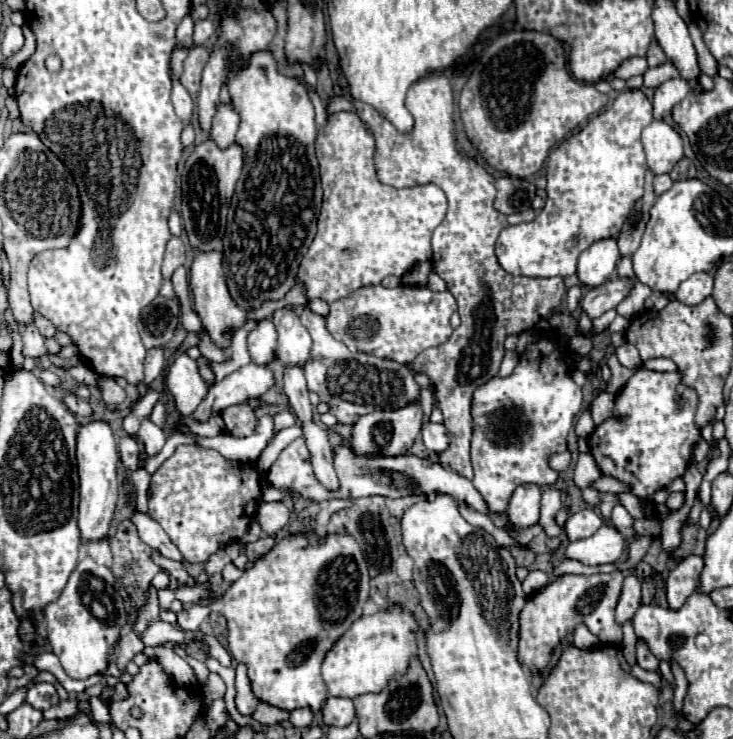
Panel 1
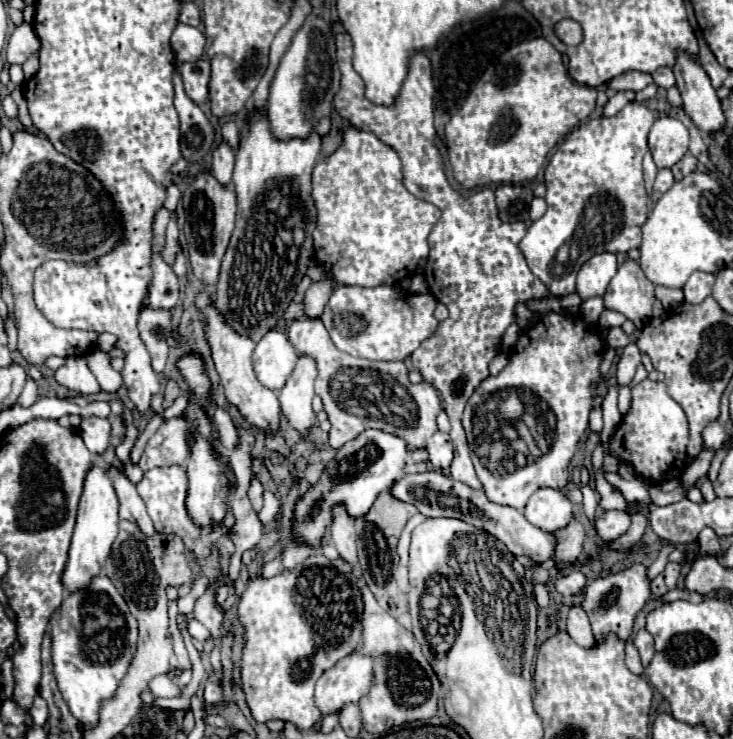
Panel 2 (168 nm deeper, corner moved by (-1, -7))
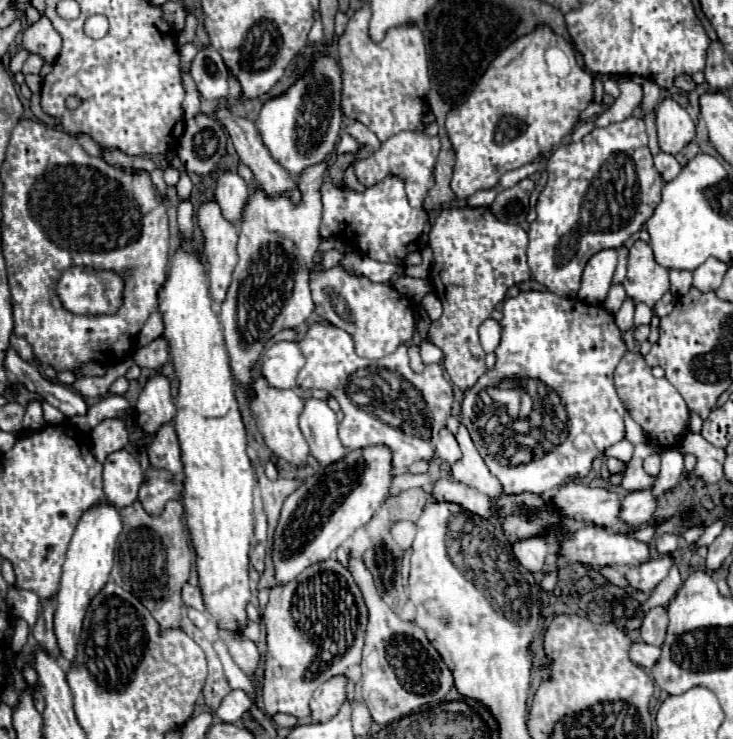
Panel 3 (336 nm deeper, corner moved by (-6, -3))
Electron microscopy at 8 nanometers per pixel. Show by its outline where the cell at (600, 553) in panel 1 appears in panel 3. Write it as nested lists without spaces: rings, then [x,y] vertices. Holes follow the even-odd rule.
[[[677,447],[663,449],[661,453],[661,473],[655,479],[653,495],[659,497],[673,489],[679,483],[679,475],[683,473],[683,453]]]

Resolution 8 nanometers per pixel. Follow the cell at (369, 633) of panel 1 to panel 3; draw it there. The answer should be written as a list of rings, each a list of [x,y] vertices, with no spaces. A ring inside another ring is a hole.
[[[333,677],[313,693],[313,699],[309,705],[313,723],[329,721],[329,717],[333,717],[339,711],[339,707],[345,701],[345,695],[347,695],[345,687],[347,687],[345,677]]]

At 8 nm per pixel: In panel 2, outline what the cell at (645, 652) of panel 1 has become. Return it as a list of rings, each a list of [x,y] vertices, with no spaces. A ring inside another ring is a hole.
[[[640,629],[636,639],[634,639],[634,645],[636,645],[638,653],[640,653],[642,665],[646,667],[652,661],[652,657],[654,657],[654,639],[652,639],[652,635],[646,629]]]

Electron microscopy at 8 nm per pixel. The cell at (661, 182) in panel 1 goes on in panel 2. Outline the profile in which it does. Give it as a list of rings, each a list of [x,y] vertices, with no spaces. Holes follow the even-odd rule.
[[[660,169],[658,171],[658,177],[654,181],[654,191],[656,193],[666,193],[674,183],[674,177],[672,177],[672,171],[670,169]]]

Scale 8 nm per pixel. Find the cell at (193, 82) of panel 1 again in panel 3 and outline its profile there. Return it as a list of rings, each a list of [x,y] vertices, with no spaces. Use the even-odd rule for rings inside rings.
[[[201,49],[191,65],[191,77],[205,99],[227,97],[227,67],[217,49]]]

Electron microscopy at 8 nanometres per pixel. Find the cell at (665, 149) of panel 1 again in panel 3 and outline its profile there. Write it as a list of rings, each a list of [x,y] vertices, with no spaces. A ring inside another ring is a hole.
[[[667,97],[657,109],[659,147],[665,153],[677,155],[695,137],[695,123],[689,113],[671,97]]]

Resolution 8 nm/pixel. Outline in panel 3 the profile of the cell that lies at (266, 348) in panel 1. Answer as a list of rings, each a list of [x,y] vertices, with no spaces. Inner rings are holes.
[[[291,341],[271,345],[261,357],[261,373],[267,379],[267,385],[275,389],[293,389],[303,365],[305,357],[299,345]]]

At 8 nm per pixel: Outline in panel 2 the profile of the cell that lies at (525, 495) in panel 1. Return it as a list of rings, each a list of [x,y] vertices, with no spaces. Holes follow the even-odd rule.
[[[538,489],[528,501],[524,517],[538,529],[556,531],[572,519],[572,503],[558,489]]]

